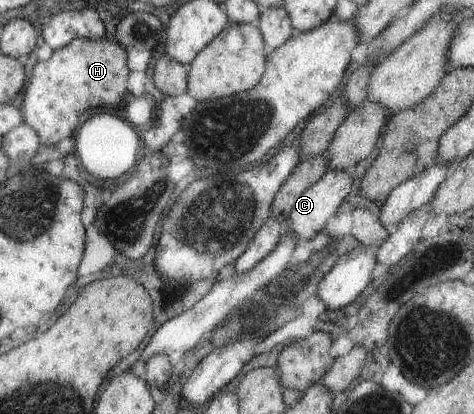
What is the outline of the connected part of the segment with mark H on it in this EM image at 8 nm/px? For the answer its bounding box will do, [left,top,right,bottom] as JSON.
[19,38,130,147]

